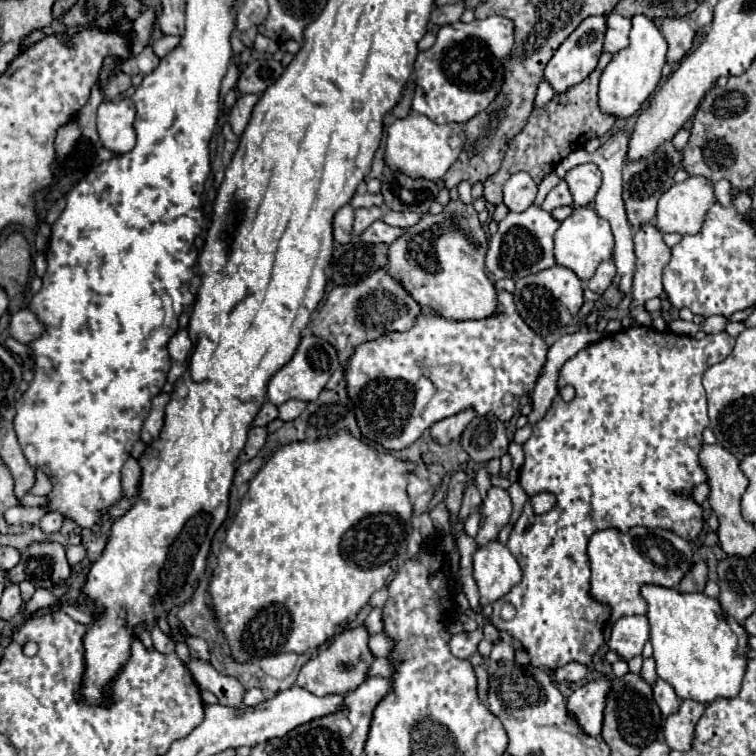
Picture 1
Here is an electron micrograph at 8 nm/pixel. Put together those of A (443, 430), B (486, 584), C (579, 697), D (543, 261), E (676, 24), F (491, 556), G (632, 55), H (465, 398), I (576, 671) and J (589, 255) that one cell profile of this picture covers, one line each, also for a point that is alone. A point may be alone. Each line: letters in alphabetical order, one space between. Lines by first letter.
A
B F
C
D
E
G
H
I
J

